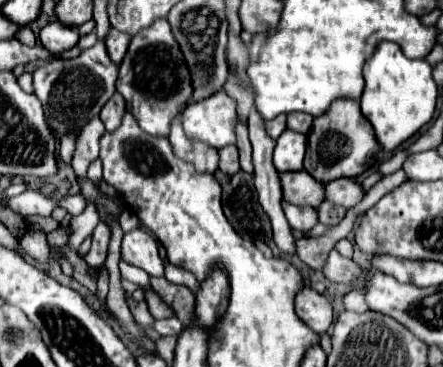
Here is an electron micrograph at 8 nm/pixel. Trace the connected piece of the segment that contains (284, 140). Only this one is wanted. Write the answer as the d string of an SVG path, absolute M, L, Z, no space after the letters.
M284 130L276 140L274 148L274 166L278 172L296 172L302 170L306 154L306 136L294 130Z

